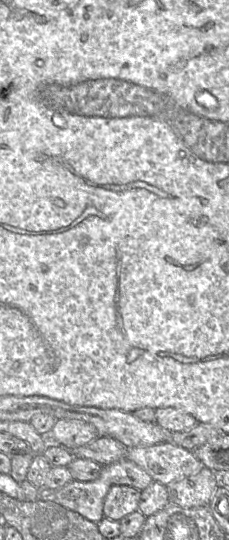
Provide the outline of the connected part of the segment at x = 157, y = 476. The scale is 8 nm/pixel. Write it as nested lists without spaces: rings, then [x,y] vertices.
[[[168,442],[128,448],[126,460],[136,463],[153,481],[164,485],[197,474],[205,467],[193,451]]]

